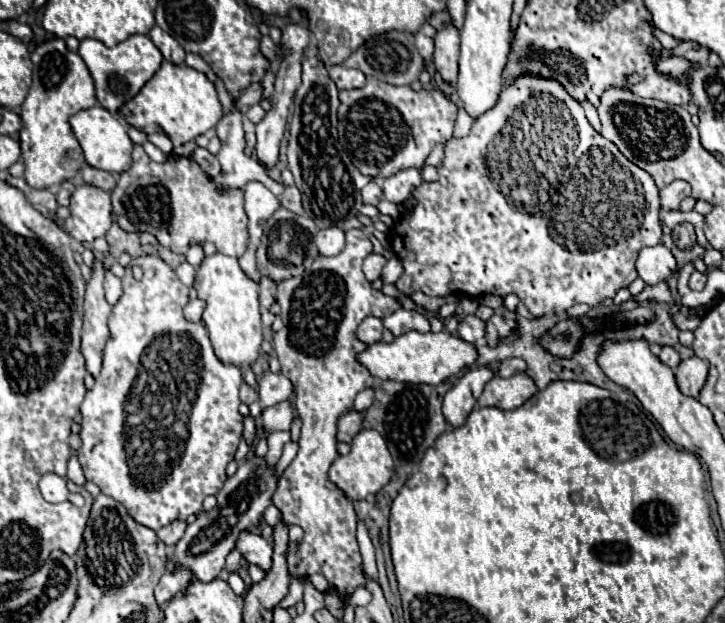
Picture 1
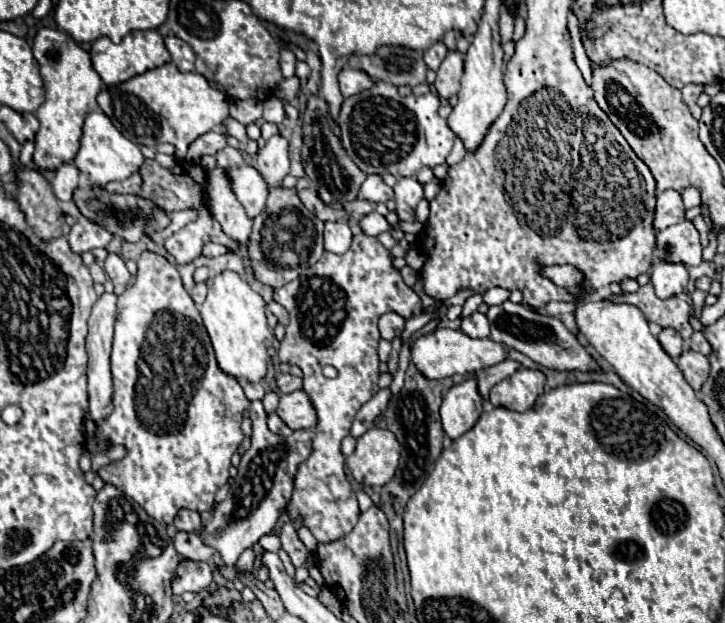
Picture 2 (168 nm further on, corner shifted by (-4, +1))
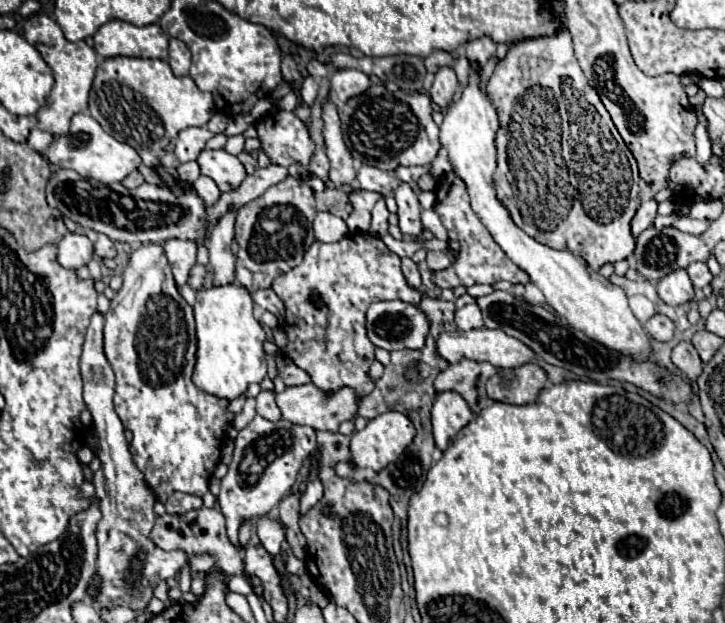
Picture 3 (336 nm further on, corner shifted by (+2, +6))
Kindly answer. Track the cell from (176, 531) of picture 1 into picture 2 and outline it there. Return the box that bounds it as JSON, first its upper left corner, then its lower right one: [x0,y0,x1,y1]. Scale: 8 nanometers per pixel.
[174,509,202,531]

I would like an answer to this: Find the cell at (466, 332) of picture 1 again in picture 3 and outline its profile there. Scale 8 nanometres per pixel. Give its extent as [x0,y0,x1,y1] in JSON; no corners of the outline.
[456,304,484,330]

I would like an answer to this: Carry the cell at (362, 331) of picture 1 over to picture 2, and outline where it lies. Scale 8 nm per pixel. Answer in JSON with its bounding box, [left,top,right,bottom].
[378,311,406,341]

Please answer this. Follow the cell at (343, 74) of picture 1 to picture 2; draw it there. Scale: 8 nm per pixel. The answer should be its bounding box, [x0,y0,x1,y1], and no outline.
[338,67,374,97]

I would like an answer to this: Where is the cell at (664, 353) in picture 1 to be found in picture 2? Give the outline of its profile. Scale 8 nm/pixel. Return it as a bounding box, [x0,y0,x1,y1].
[658,327,682,359]

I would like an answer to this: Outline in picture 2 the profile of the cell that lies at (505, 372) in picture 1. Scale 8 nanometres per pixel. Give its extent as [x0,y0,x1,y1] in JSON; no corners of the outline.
[474,358,519,402]

